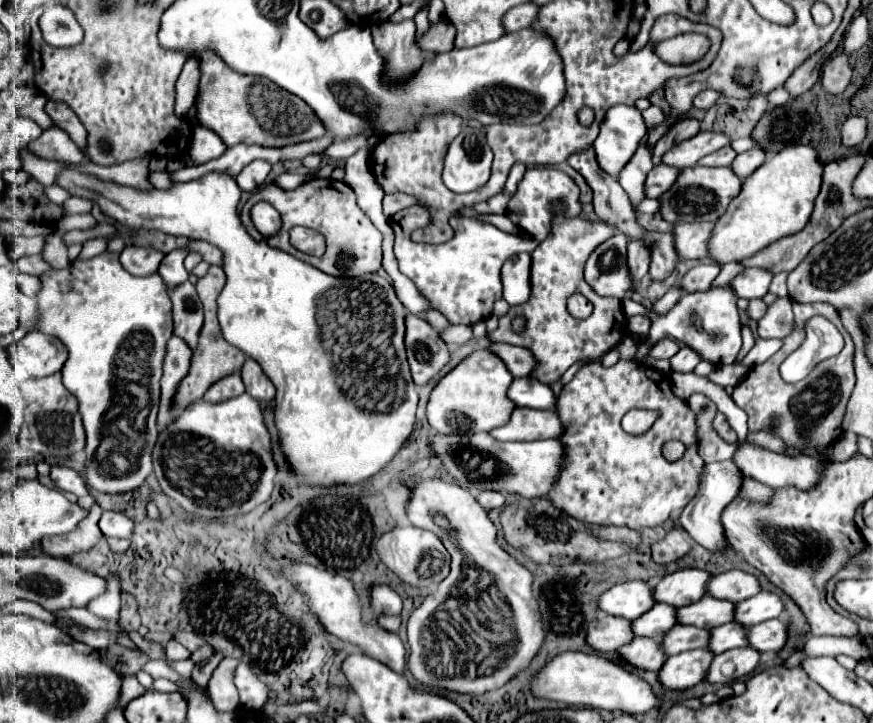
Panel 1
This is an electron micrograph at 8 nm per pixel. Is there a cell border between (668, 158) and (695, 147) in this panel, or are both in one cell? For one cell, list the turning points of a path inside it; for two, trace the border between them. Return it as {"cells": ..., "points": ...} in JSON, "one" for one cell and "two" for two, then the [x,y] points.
{"cells":"one","points":[[682,156]]}

